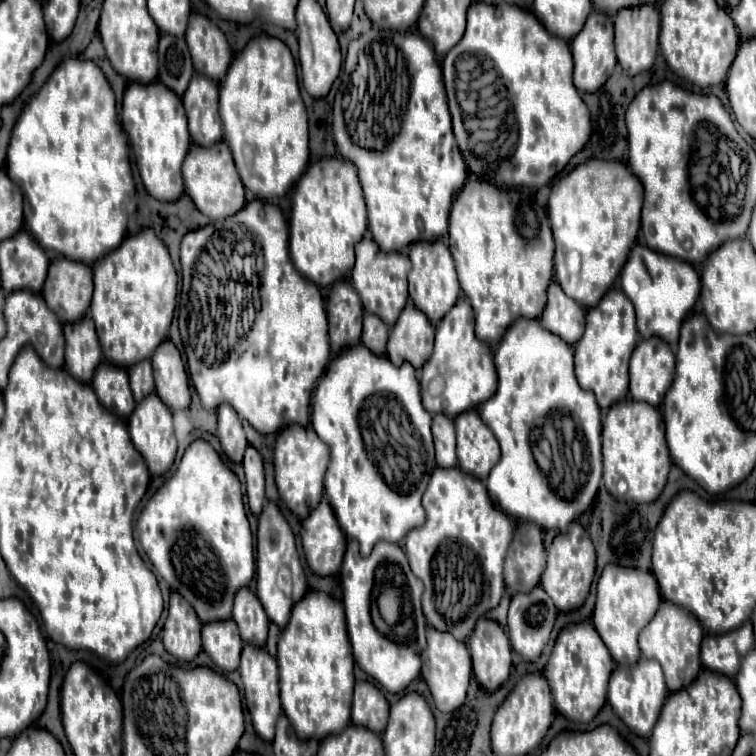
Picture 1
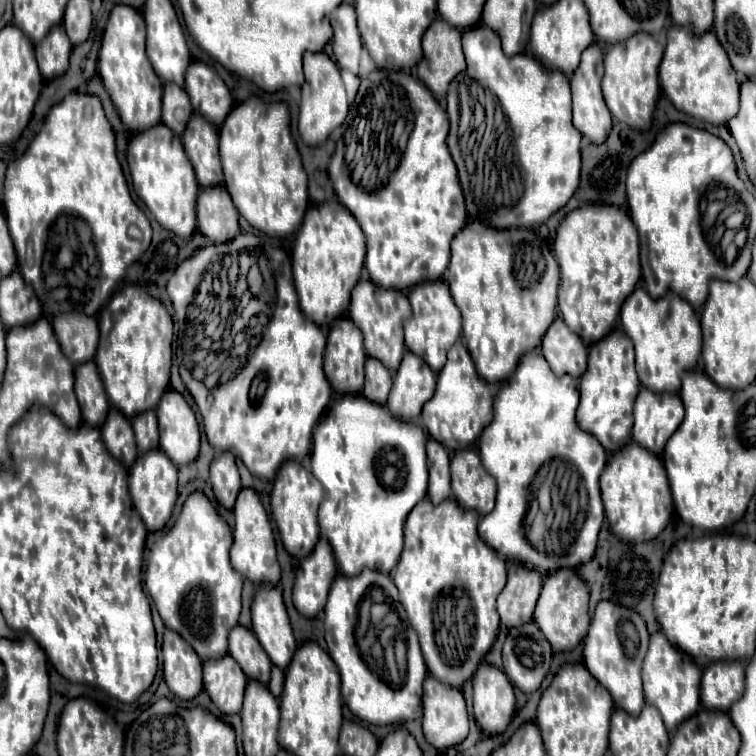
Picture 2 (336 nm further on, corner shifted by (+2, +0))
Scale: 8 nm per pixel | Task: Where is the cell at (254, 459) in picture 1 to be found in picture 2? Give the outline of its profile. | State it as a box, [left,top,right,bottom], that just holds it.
[230,487,280,583]

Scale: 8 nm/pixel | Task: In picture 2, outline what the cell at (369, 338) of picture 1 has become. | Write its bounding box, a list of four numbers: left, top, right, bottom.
[362,357,392,403]

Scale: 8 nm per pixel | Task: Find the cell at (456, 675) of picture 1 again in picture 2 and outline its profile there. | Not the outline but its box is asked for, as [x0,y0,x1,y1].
[424,675,468,749]

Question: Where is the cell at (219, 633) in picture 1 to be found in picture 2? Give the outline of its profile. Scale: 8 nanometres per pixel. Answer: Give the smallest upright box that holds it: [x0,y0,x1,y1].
[204,655,248,713]

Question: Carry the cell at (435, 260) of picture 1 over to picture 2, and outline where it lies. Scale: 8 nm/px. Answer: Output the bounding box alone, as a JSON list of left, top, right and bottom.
[404,281,460,371]

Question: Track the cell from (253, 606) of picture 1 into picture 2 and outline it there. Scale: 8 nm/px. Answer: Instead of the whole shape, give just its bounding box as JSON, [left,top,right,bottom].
[228,625,272,685]

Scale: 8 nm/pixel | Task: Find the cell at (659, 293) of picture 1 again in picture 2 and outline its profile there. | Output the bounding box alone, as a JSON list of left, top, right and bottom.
[619,287,703,393]

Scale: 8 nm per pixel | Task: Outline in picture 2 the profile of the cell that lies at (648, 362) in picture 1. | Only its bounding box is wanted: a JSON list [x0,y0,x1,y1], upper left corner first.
[632,389,684,455]

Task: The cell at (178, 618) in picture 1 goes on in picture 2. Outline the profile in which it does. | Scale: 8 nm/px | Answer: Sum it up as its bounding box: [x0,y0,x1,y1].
[162,629,202,699]

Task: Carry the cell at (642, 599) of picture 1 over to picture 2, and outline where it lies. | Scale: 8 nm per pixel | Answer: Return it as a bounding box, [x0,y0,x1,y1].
[584,601,646,715]

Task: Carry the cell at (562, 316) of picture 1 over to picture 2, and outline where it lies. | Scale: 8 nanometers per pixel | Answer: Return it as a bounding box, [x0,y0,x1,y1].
[540,317,588,377]

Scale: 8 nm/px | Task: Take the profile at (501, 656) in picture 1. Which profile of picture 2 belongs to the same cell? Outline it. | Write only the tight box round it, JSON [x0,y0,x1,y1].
[472,663,514,733]

